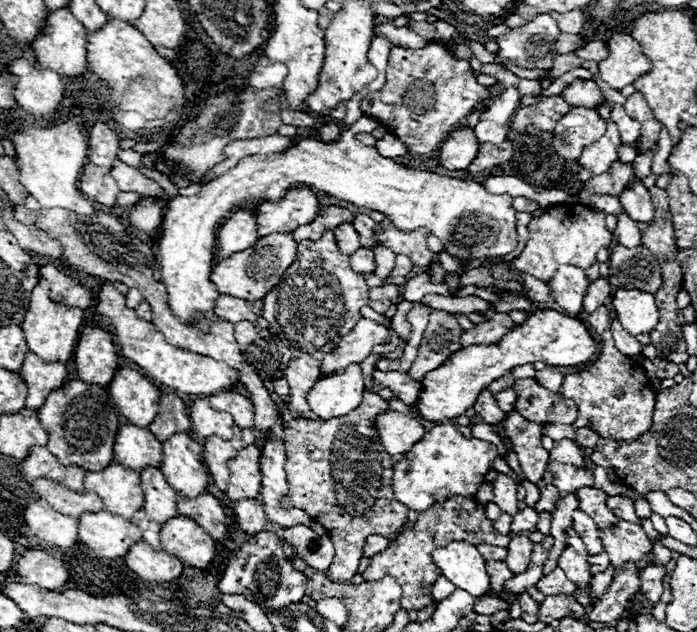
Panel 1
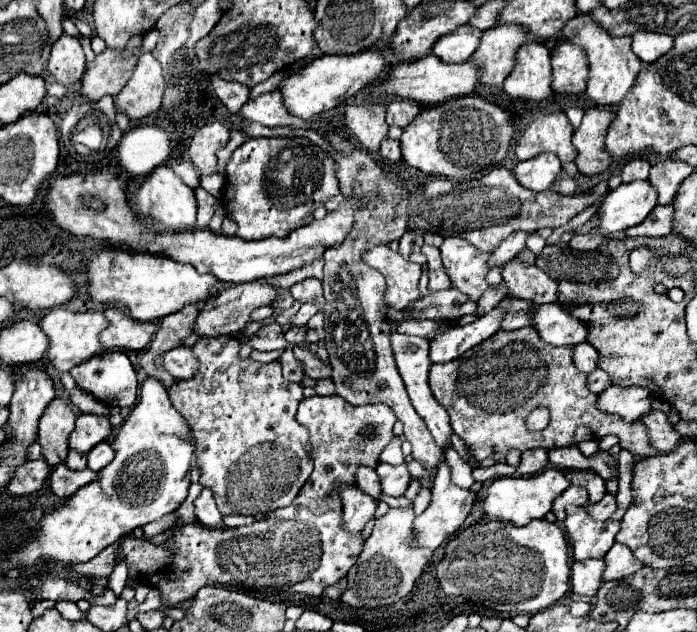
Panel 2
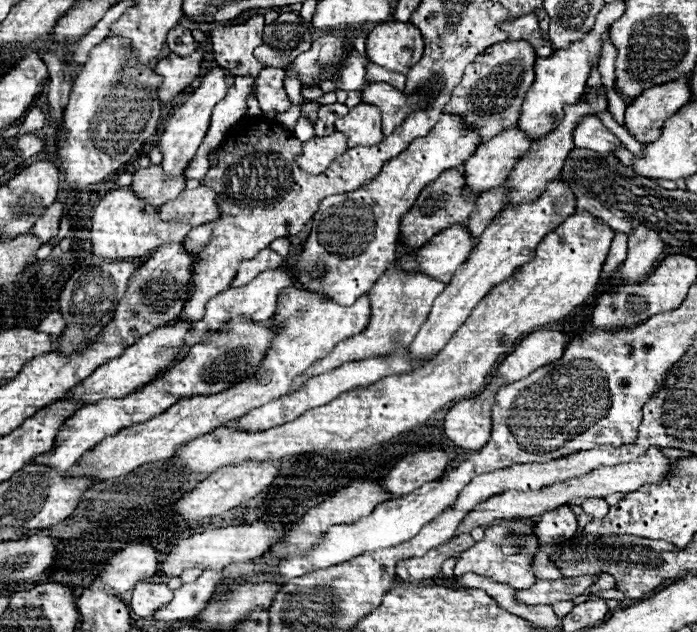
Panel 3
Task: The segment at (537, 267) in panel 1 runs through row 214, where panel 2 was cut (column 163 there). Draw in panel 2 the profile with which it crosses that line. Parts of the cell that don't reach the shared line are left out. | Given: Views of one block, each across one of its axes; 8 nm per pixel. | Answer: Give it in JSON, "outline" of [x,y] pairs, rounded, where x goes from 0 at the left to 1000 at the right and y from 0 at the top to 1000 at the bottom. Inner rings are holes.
{"outline":[[[476,623],[436,630],[428,642],[425,665],[445,684],[451,747],[416,801],[390,807],[379,823],[344,835],[293,835],[287,829],[258,829],[253,832],[250,845],[227,864],[209,851],[181,848],[169,864],[166,889],[178,883],[184,899],[198,902],[198,921],[227,930],[230,953],[235,959],[255,959],[278,946],[281,937],[298,924],[327,924],[373,940],[413,934],[459,943],[468,927],[476,927],[494,915],[519,873],[519,854],[514,845],[499,845],[488,832],[492,807],[482,767],[492,763],[509,767],[508,750],[514,737],[542,737],[548,712],[565,690],[562,674],[568,658],[557,642],[505,642],[488,627]],[[525,671],[537,671],[542,677],[542,687],[534,696],[522,696],[514,687]],[[451,690],[456,696],[451,696]],[[453,854],[459,864],[456,889]]]}

